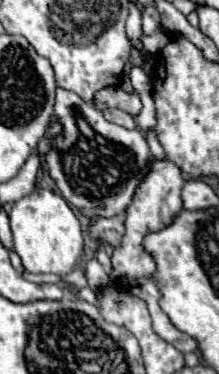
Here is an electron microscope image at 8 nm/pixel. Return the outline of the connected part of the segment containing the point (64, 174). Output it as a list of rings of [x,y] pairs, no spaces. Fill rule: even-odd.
[[[57,89],[55,117],[63,123],[63,133],[53,139],[53,149],[47,155],[47,171],[57,181],[65,201],[75,205],[89,219],[123,213],[141,177],[147,173],[151,153],[145,135],[137,129],[129,131],[105,121],[101,111],[65,89]],[[83,125],[91,127],[93,133],[85,133]]]

